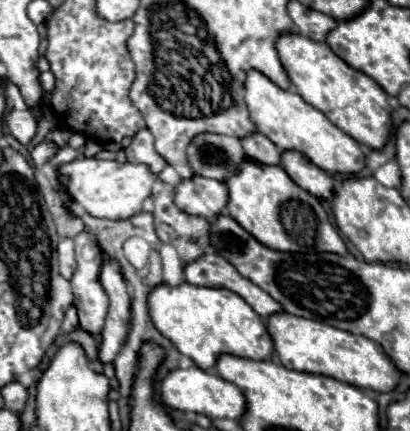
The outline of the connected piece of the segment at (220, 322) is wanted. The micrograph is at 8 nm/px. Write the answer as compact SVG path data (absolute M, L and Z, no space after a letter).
M182 282L180 286L158 284L148 294L148 310L154 326L178 350L178 365L182 369L198 366L210 370L220 354L234 354L252 360L266 360L274 356L272 338L268 336L264 318L260 318L242 296L226 288L208 288Z

